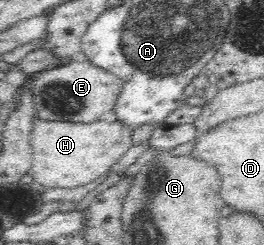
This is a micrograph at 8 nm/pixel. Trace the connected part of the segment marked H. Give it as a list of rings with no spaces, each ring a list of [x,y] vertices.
[[[36,117],[30,137],[33,157],[29,174],[48,187],[80,187],[108,172],[130,147],[133,130],[113,117],[93,123],[46,121]]]

